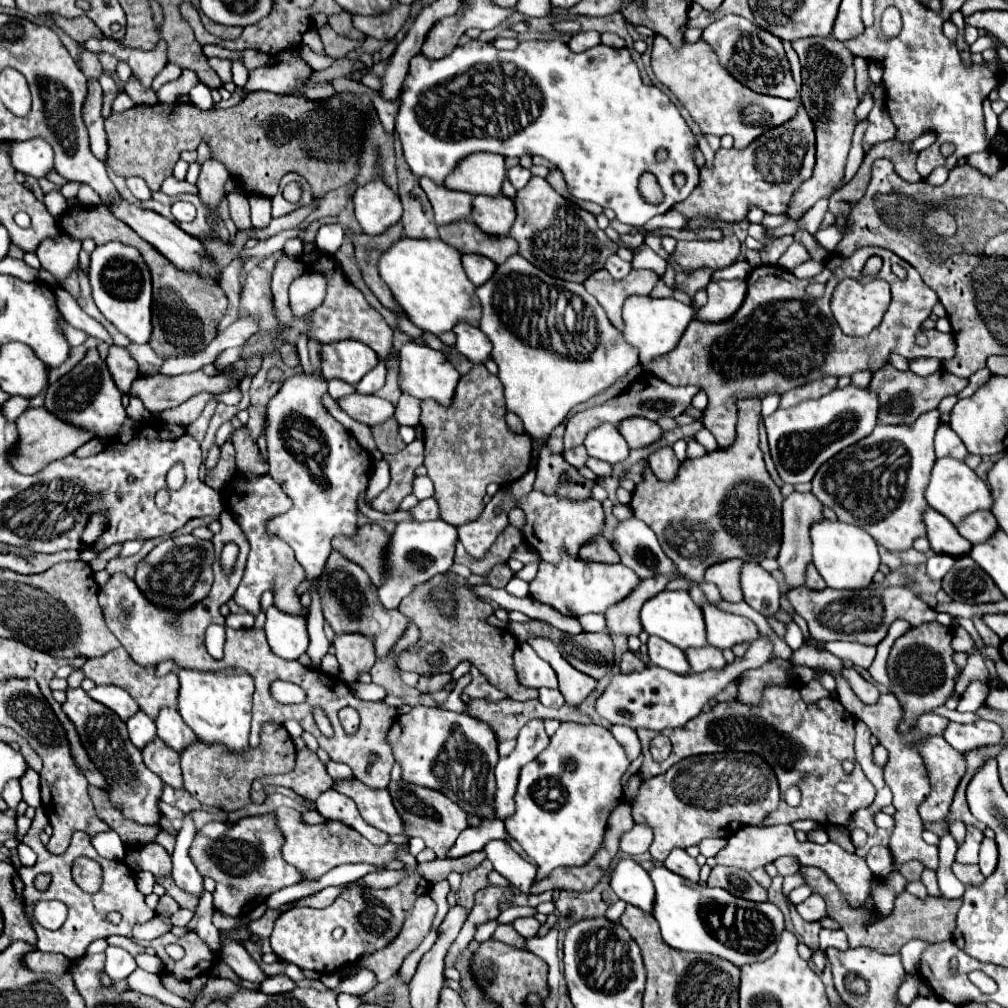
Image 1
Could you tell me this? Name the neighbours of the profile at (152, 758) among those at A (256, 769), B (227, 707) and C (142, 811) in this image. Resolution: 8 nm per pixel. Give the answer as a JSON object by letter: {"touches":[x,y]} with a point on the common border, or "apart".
{"A":{"touches":[181,770]},"B":"apart","C":{"touches":[151,770]}}

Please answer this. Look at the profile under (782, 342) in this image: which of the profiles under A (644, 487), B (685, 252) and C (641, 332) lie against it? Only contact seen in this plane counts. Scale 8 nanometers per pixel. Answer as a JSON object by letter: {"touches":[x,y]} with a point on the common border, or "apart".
{"A":{"touches":[736,420]},"B":"apart","C":{"touches":[673,348]}}

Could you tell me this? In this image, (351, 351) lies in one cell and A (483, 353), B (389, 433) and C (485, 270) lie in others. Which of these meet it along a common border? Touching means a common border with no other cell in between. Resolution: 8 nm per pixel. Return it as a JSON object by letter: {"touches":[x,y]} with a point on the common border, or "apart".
{"A":"apart","B":"apart","C":"apart"}

